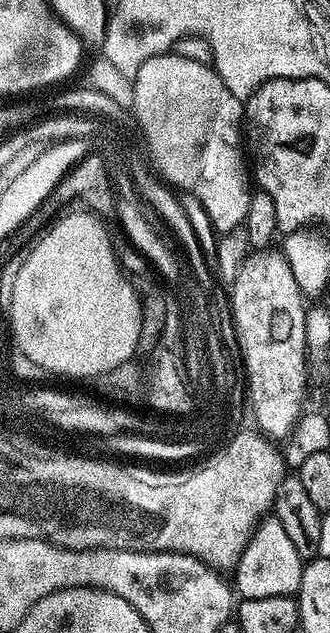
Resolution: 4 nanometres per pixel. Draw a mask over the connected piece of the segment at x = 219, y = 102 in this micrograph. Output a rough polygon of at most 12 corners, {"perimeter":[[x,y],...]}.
{"perimeter":[[174,51],[133,77],[132,112],[170,186],[214,234],[251,196],[243,101]]}

